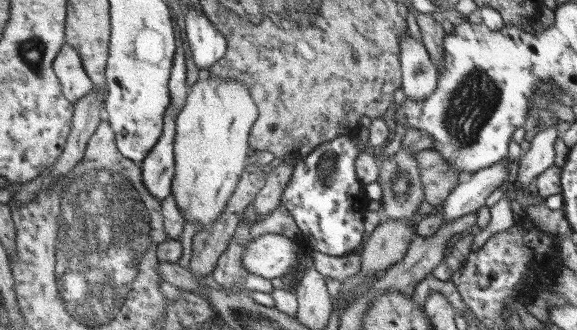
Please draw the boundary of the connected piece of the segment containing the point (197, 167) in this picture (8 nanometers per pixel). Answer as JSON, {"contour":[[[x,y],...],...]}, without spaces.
{"contour":[[[209,77],[199,81],[188,92],[188,100],[181,110],[177,120],[177,135],[175,141],[175,177],[173,178],[172,191],[177,207],[186,223],[199,223],[202,230],[213,225],[227,207],[227,203],[237,189],[241,177],[244,176],[248,165],[247,159],[251,152],[249,138],[252,127],[260,117],[259,107],[247,90],[238,82],[223,82]]]}

